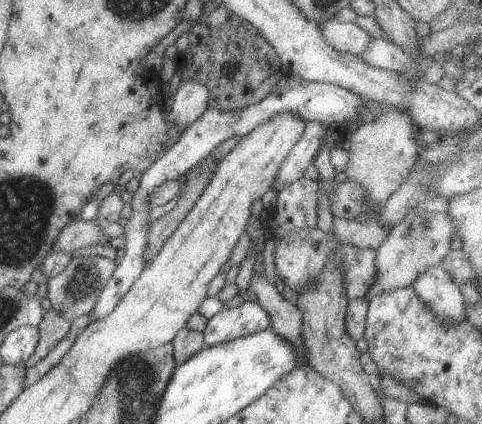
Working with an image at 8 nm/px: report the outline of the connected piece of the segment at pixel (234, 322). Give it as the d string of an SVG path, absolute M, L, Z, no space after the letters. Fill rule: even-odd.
M244 302L240 307L224 307L219 313L207 320L203 329L206 346L212 347L229 341L248 337L262 330L268 330L270 318L258 302Z

